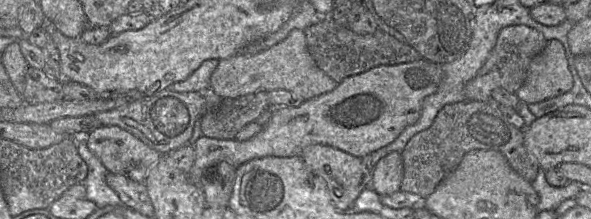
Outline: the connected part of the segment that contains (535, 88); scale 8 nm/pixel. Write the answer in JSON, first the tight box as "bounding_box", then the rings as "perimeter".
{"bounding_box":[516,39,573,104],"perimeter":[[[557,39],[546,43],[541,53],[530,62],[526,79],[516,92],[519,100],[527,104],[538,103],[568,92],[573,86],[573,77],[569,70],[568,59],[564,46]]]}

